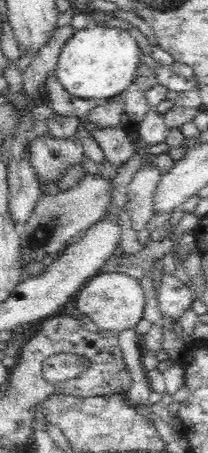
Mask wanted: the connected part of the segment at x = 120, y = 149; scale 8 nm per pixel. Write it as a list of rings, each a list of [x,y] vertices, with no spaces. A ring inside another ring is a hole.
[[[85,121],[84,125],[104,151],[105,159],[113,167],[119,167],[135,153],[136,147],[129,140],[127,129],[121,125],[119,127],[99,128],[88,121]]]

